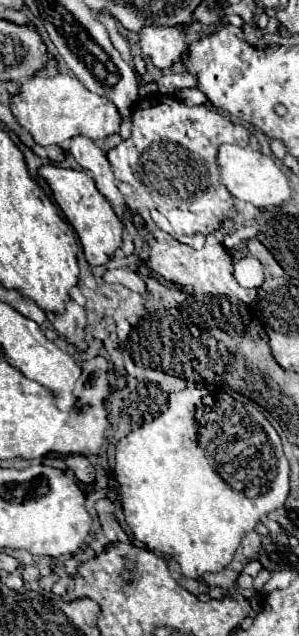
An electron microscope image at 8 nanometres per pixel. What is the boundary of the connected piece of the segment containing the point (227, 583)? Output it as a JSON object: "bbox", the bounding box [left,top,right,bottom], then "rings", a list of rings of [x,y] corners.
{"bbox":[203,567,237,589],"rings":[[[225,567],[223,571],[217,571],[217,573],[205,573],[203,579],[207,581],[209,587],[217,585],[217,587],[223,587],[223,589],[231,589],[235,585],[237,571],[233,571],[233,567]]]}

